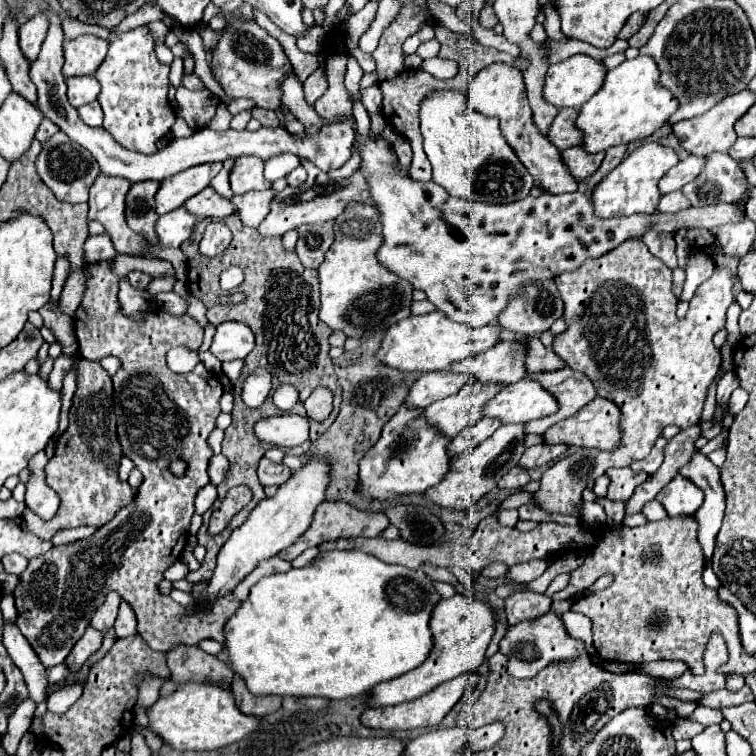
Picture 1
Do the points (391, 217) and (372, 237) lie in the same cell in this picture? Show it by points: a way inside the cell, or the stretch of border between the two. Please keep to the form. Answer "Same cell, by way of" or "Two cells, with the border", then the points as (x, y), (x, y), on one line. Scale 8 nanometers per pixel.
Two cells, with the border (375, 206), (378, 212), (380, 212), (384, 235), (384, 243), (381, 245), (377, 259), (388, 270), (395, 272), (400, 278), (412, 284), (413, 289)

